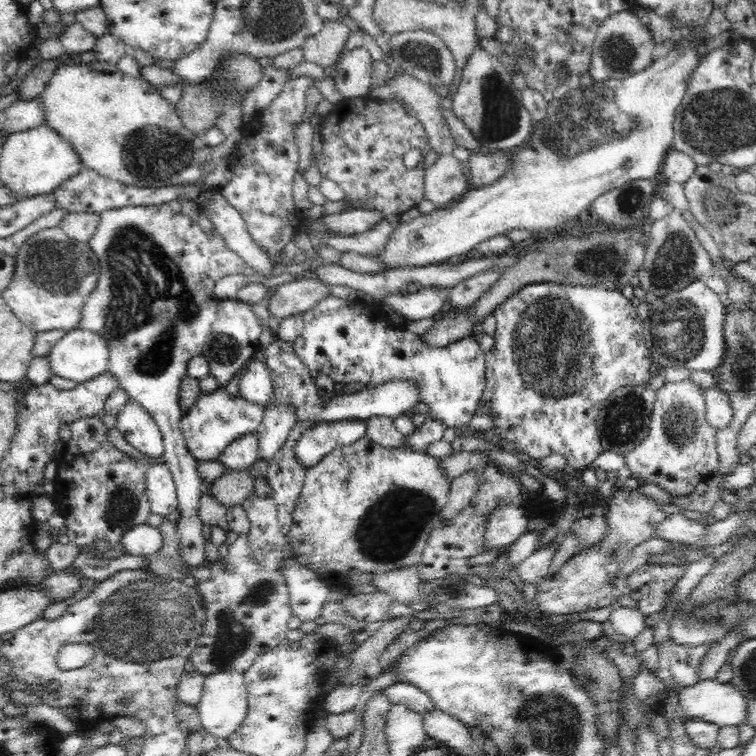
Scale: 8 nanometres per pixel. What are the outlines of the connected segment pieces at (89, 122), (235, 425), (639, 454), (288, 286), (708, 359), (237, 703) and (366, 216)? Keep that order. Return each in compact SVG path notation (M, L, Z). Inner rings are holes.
M75 59L67 60L56 68L56 72L50 76L48 84L44 86L44 90L42 90L40 96L42 97L42 103L44 103L44 106L42 106L45 118L44 124L48 125L53 132L62 136L68 143L72 144L74 151L78 154L79 160L82 162L83 168L92 168L95 172L98 172L100 176L119 180L121 184L136 186L138 188L170 187L180 185L181 183L198 181L203 174L203 167L209 161L210 146L205 142L203 136L195 136L184 127L180 115L178 115L178 111L176 111L176 106L172 105L172 103L168 103L168 99L164 98L161 89L152 86L149 80L122 73L117 67L117 64L106 64L106 70L102 70L102 68L98 68L98 62L95 61L82 63Z
M216 387L212 392L202 393L198 401L180 418L180 431L188 453L197 461L216 460L241 436L254 432L262 422L265 406L245 400L242 395L228 394L227 387Z
M685 379L683 381L678 381L675 383L672 382L666 382L664 383L658 390L655 396L655 402L653 405L653 410L652 410L652 415L651 415L651 423L649 426L649 431L648 434L646 435L646 438L634 448L634 450L631 450L630 452L626 452L624 454L625 457L625 464L624 466L628 466L631 472L632 478L636 478L636 481L641 478L645 480L646 483L641 483L641 484L647 484L647 483L652 483L652 484L657 484L666 492L669 492L671 495L678 495L678 496L684 496L690 493L694 493L694 488L700 484L700 482L704 481L707 482L710 478L711 475L715 470L717 470L718 465L719 465L719 454L717 451L717 446L716 446L716 436L718 434L718 429L711 427L708 422L706 422L706 400L704 399L704 390L700 387L697 386L695 383L692 383L690 379Z
M300 276L294 282L286 282L277 287L265 303L269 312L280 322L287 316L305 313L327 297L328 292L328 284L322 283L320 279Z
M705 279L691 282L681 291L669 292L653 300L643 327L644 340L652 352L654 366L713 372L726 356L724 302L717 292L706 286Z
M225 671L206 675L202 697L195 707L198 709L201 725L210 734L216 738L230 739L230 736L242 726L248 712L247 689L243 673Z
M350 209L340 214L323 215L321 219L330 232L350 236L366 232L383 217L384 215L376 210Z

